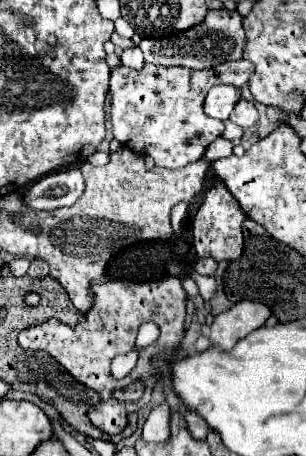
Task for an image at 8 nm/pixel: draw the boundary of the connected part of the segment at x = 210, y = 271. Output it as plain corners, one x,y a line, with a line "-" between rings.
199,258
195,262
195,272
205,274
205,276
213,276
217,270
217,260
215,258

